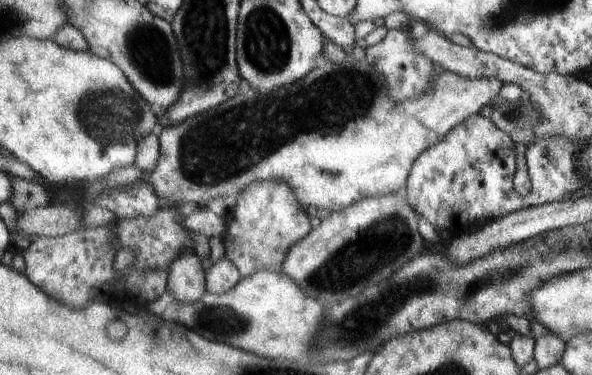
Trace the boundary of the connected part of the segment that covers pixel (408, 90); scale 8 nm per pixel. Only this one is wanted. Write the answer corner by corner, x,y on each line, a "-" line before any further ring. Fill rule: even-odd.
405,29
388,30
388,34
382,42
366,48
364,60
368,62
368,66
382,72
384,82
388,86
388,94
394,102
404,102
404,100
412,100
412,98
422,96
432,86
432,76
434,76
436,68
439,68
432,60
428,60
422,52
416,50
416,46
410,38
410,31

